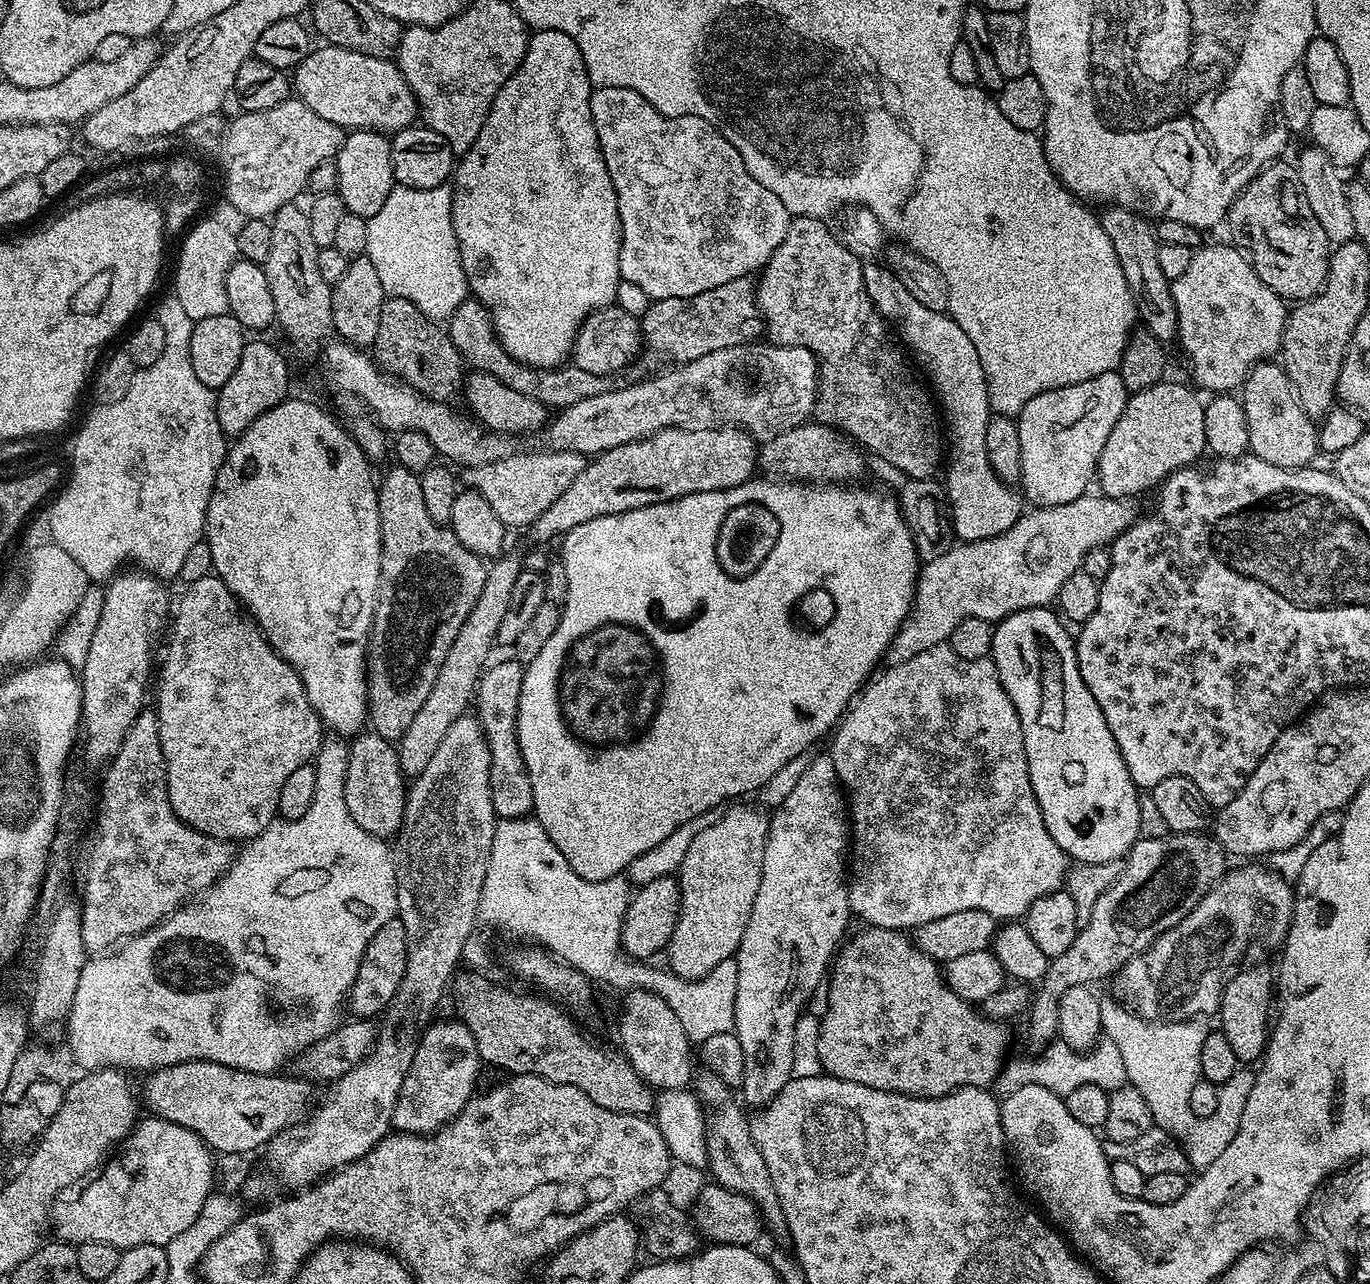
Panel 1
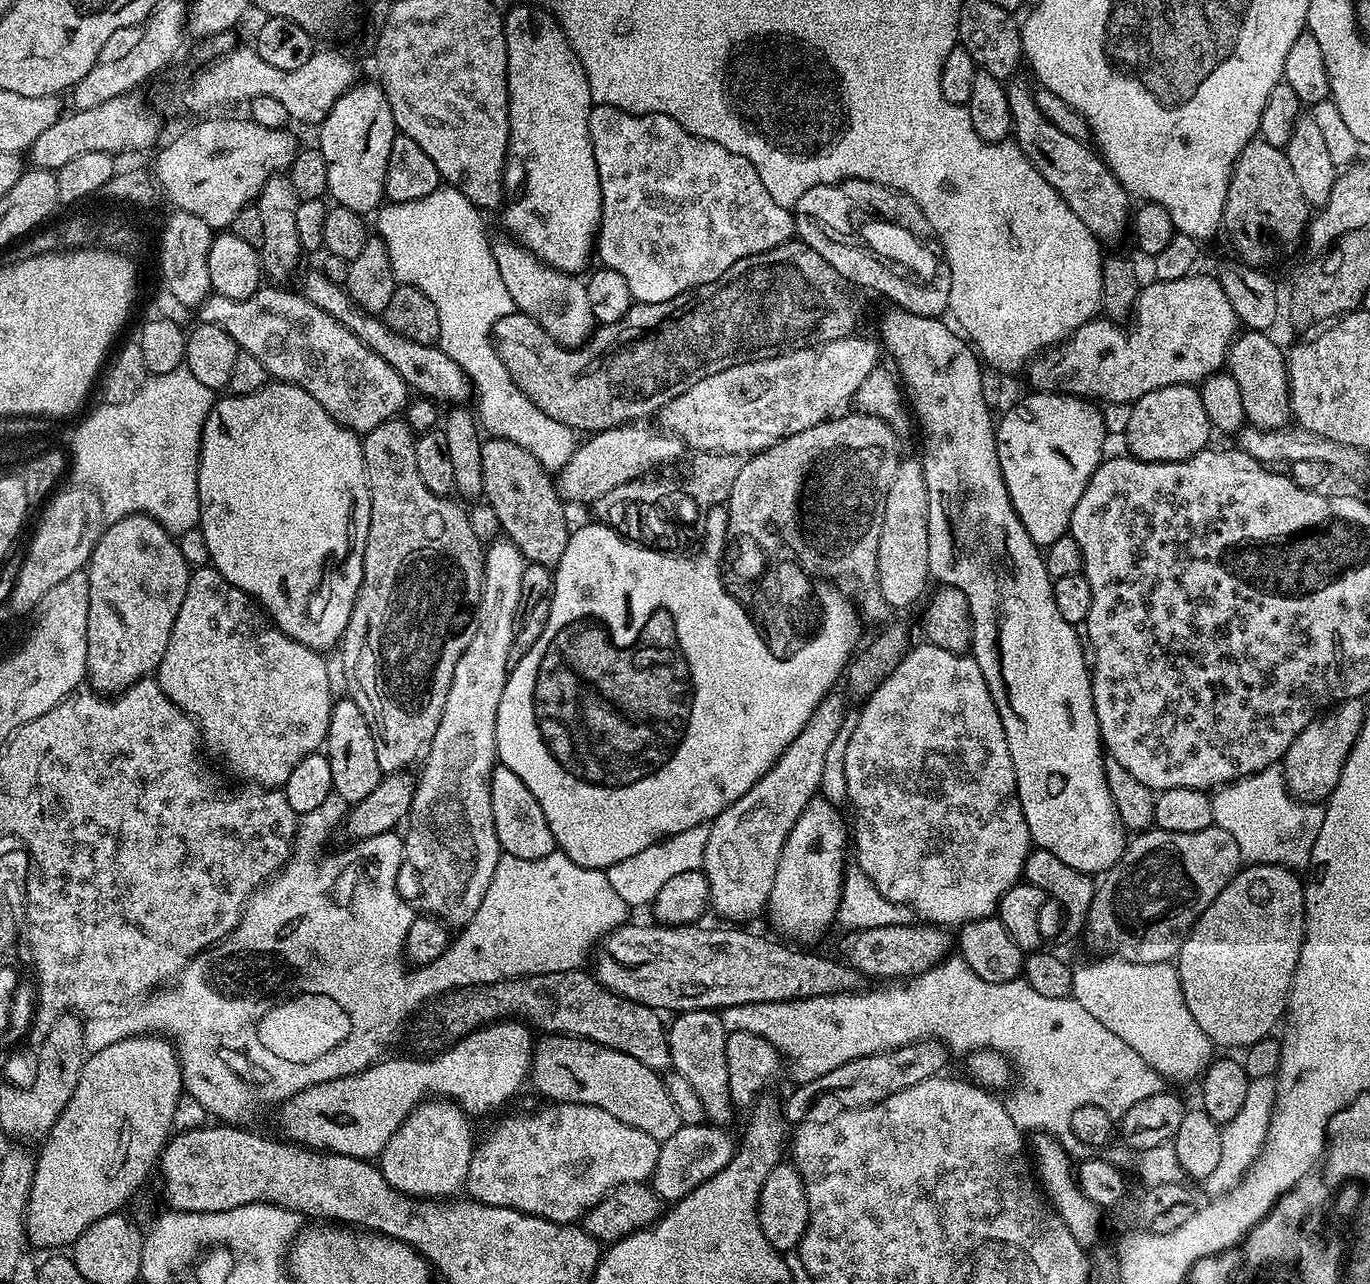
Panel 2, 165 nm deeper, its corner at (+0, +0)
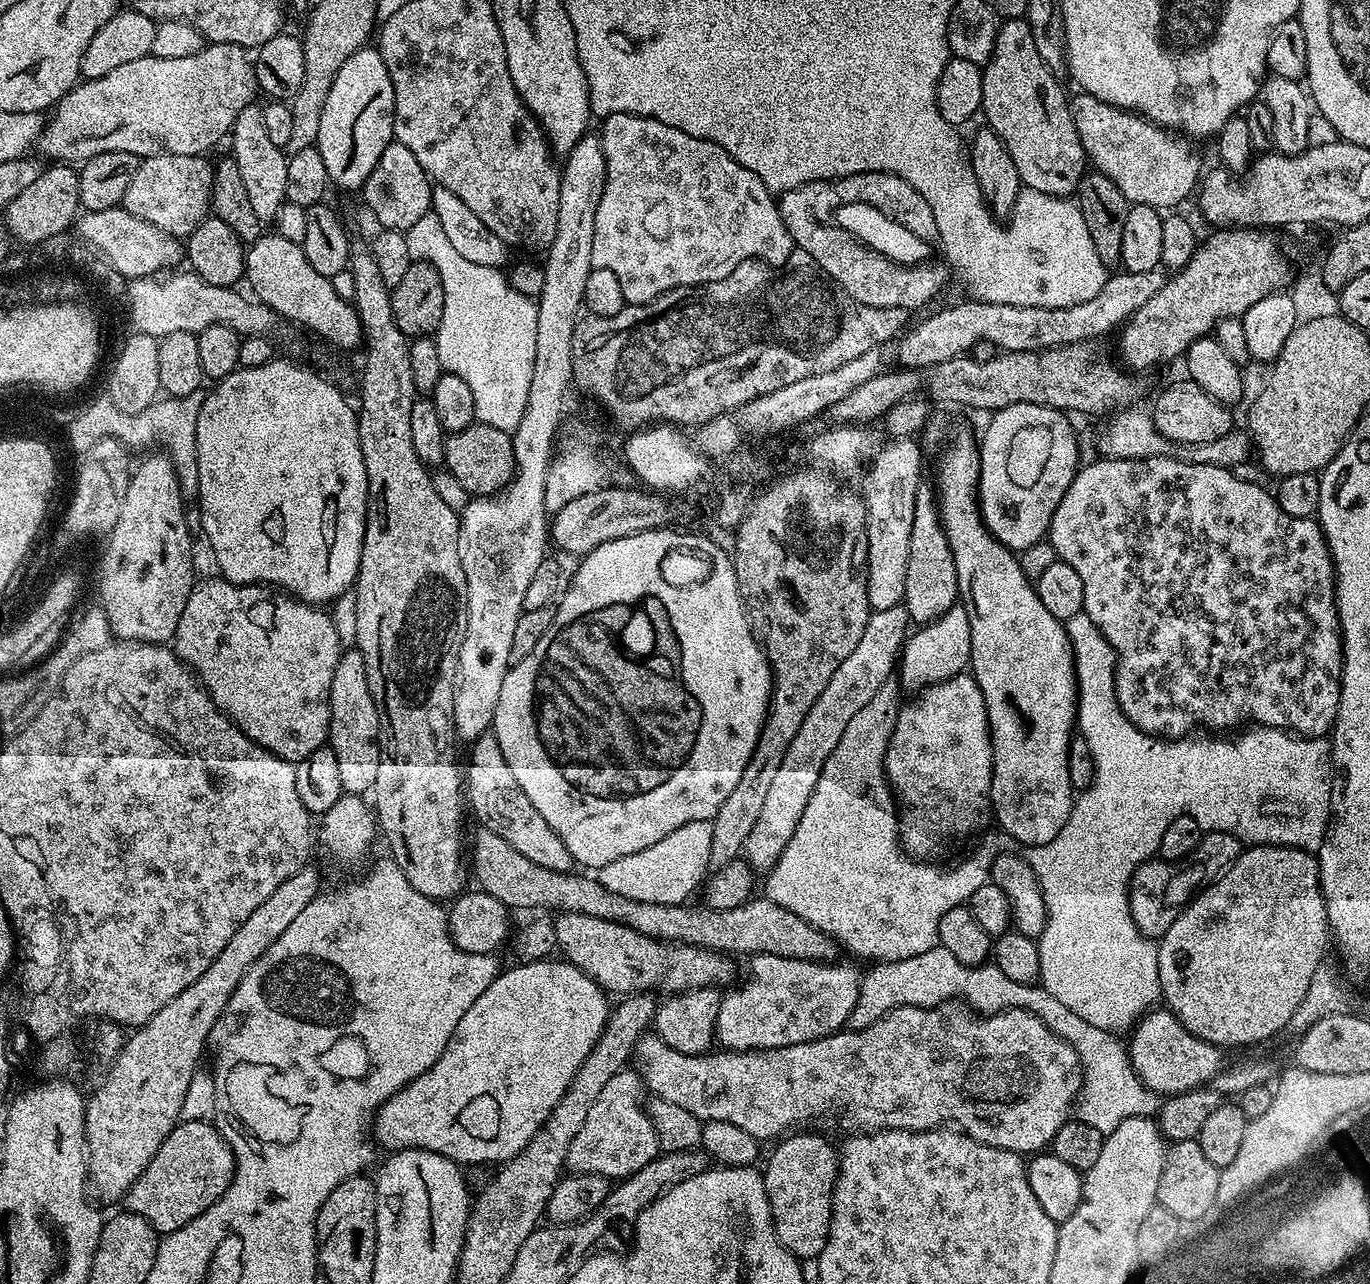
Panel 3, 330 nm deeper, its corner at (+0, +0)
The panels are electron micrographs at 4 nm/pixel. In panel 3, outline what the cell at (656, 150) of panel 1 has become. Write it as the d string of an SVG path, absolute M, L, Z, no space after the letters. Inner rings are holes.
M629 112L610 114L603 117L601 124L604 125L598 129L598 135L602 142L602 154L606 154L606 186L598 202L598 214L594 214L594 250L590 250L590 262L593 268L611 270L618 277L618 282L622 285L622 294L628 304L648 304L662 293L675 288L693 288L696 284L718 282L734 274L734 270L738 270L738 266L742 266L742 262L747 260L765 260L777 268L790 258L794 245L790 238L790 230L786 230L786 222L782 222L780 206L773 193L769 192L762 178L758 178L758 174L734 162L734 158L730 158L730 154L726 154L722 146L709 140L694 138L681 128L666 126L666 122L658 122L648 116L635 116Z

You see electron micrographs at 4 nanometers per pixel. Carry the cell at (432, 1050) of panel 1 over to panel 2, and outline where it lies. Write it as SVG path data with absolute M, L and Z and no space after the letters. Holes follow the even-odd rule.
M428 1098L398 1126L378 1157L380 1172L405 1196L452 1198L465 1187L474 1139L469 1117L458 1105L443 1098Z

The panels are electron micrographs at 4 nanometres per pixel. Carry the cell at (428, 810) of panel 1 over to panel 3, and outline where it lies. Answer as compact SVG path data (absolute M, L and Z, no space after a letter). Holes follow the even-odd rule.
M585 134L581 140L563 157L564 164L560 168L560 193L558 194L558 230L554 234L554 242L546 249L548 261L542 264L544 281L538 293L538 342L534 342L534 378L530 378L530 398L526 398L526 410L522 414L522 422L518 422L515 432L511 433L512 445L514 446L514 458L516 459L516 475L512 481L500 492L495 492L492 496L478 496L469 499L460 517L460 557L462 558L462 570L466 574L466 590L468 591L468 613L466 614L466 634L462 638L462 646L458 650L458 666L456 667L456 681L454 682L454 726L456 727L457 737L461 741L471 742L477 740L483 732L489 731L492 726L492 719L498 706L498 694L502 694L502 682L506 678L508 669L512 664L510 658L510 645L514 643L514 630L518 626L518 618L524 612L524 599L528 583L532 580L534 570L538 570L538 565L549 555L550 549L550 515L544 508L546 495L546 484L548 469L554 461L554 445L558 440L558 433L561 429L562 421L565 419L564 403L568 400L568 384L573 383L572 379L572 339L576 329L576 321L582 312L584 302L584 291L586 290L586 278L590 278L593 266L590 262L590 250L594 250L594 214L598 214L598 202L602 198L602 190L606 186L606 154L602 154L602 142L599 135Z

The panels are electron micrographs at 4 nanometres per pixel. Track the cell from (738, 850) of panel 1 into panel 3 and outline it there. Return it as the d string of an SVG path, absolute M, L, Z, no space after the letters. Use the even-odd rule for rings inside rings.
M903 604L869 615L858 646L854 646L854 651L842 661L842 666L834 670L826 690L822 690L822 694L818 694L818 702L810 706L810 714L806 714L794 742L790 742L790 750L786 750L786 758L782 758L782 766L778 766L770 790L766 793L762 812L744 842L742 856L753 869L774 867L782 850L786 850L786 842L790 842L794 826L798 826L802 810L806 810L806 802L810 802L810 794L814 794L814 786L818 786L826 758L834 754L834 746L838 746L842 734L846 734L850 718L854 718L854 714L858 714L858 710L862 710L862 706L878 694L878 686L882 686L882 682L893 677L909 632L910 621Z

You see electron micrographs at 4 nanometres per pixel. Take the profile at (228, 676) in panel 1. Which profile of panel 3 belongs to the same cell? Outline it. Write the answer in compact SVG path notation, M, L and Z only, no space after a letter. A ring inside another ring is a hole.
M215 578L204 580L193 587L190 598L186 598L186 606L182 610L182 618L178 618L178 630L174 637L174 651L193 672L196 679L203 684L215 702L219 712L229 716L240 729L258 746L268 749L283 760L299 762L305 760L314 750L325 747L328 740L328 727L332 721L330 714L330 682L334 682L334 666L338 666L338 658L342 651L338 633L334 630L331 615L323 607L305 604L283 590L267 584L232 584L229 580Z

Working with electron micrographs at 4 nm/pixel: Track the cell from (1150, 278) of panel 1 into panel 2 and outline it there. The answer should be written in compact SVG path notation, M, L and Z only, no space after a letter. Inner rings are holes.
M1013 79L1007 85L1015 143L1098 240L1107 242L1120 237L1123 232L1125 235L1132 214L1130 194L1089 143L1062 134L1054 122L1047 120L1036 105L1033 85L1020 79Z

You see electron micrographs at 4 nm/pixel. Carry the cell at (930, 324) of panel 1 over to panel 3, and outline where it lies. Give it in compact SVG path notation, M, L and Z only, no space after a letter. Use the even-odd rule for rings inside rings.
M956 428L948 438L950 443L938 466L938 507L940 524L950 542L950 554L954 554L954 566L958 570L959 599L970 618L970 674L978 682L982 698L986 698L992 735L992 816L1009 841L1017 840L1027 846L1048 844L1068 821L1074 803L1068 749L1076 728L1076 667L1069 629L1065 621L1054 618L1054 614L1042 606L1035 583L1023 573L1019 555L994 539L980 517L977 437L972 437L964 428Z

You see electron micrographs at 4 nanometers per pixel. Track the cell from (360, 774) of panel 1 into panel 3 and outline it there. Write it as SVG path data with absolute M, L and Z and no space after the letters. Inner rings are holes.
M358 650L341 651L338 666L334 666L334 682L330 682L330 714L332 721L328 727L328 740L338 758L338 771L342 777L344 791L348 794L367 793L374 786L374 778L378 778L380 719L376 703L370 694L370 682L366 678L366 662Z

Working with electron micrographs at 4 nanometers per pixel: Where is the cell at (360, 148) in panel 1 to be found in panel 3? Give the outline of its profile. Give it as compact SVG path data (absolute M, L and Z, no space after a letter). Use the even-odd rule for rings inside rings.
M379 47L359 48L338 70L334 86L330 86L330 95L326 106L322 106L322 123L318 126L318 138L315 148L326 162L326 174L333 185L340 188L363 189L366 178L378 166L382 150L393 143L394 126L394 86L382 62Z

